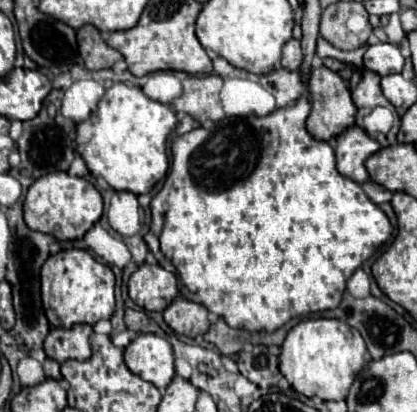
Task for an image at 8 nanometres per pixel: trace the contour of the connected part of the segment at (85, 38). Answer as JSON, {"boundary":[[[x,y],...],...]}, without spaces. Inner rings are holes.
{"boundary":[[[83,26],[77,30],[77,46],[79,46],[79,56],[89,70],[103,70],[111,68],[117,60],[123,60],[123,56],[109,48],[103,40],[99,30],[95,26]]]}

